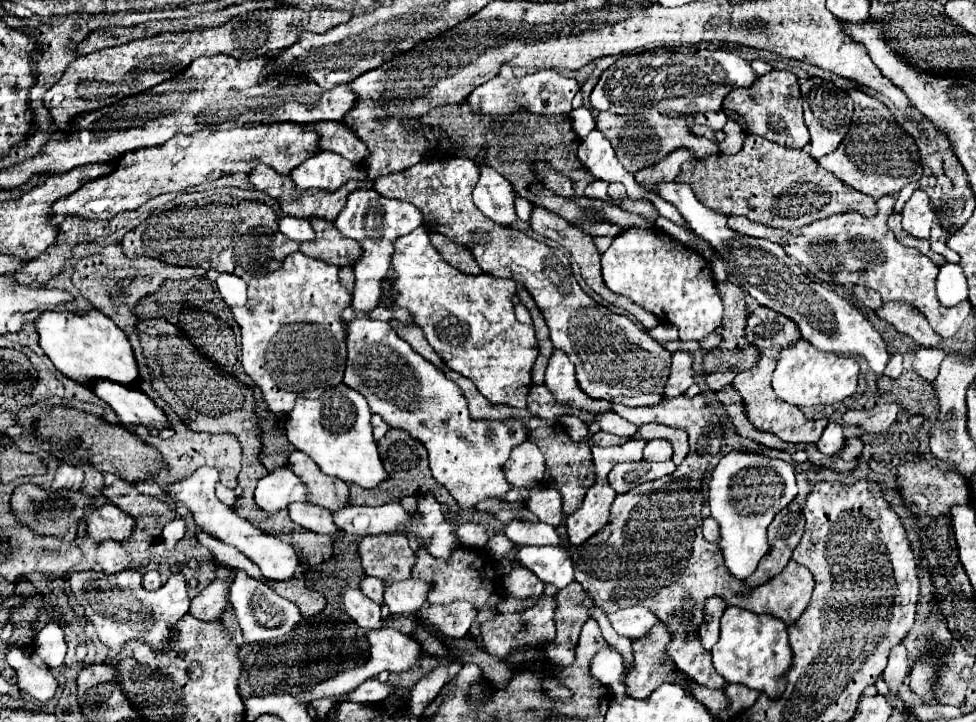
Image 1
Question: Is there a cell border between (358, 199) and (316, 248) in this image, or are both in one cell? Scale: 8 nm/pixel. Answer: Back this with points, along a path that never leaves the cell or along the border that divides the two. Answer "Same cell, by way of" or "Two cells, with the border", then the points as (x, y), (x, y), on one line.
Two cells, with the border (334, 221), (337, 230), (343, 236), (351, 237), (361, 244), (363, 249), (363, 256), (361, 257)

